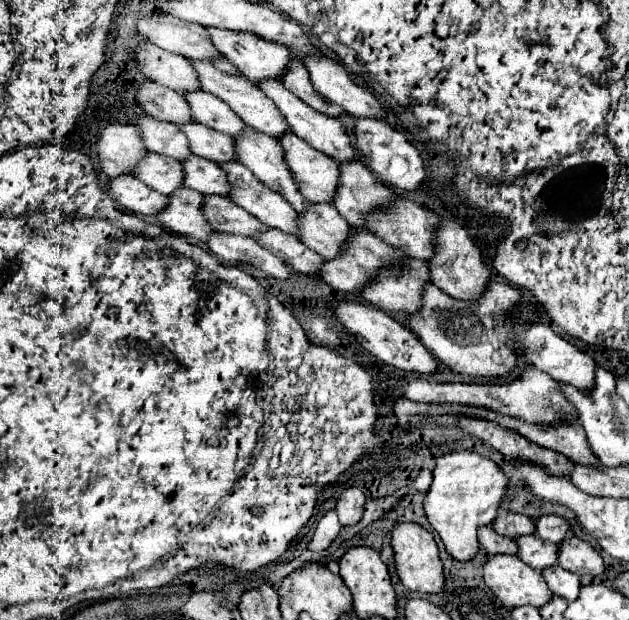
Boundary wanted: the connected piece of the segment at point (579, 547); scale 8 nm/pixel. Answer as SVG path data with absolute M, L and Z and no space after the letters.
M577 536L565 538L559 546L559 566L573 572L573 574L591 574L599 576L605 566L599 552Z

